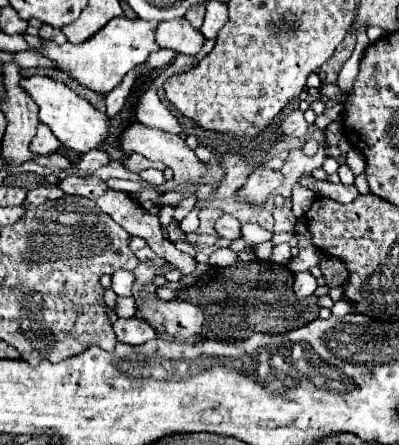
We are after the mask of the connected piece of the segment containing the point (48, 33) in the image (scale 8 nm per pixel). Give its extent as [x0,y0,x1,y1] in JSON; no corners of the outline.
[39,24,67,44]

